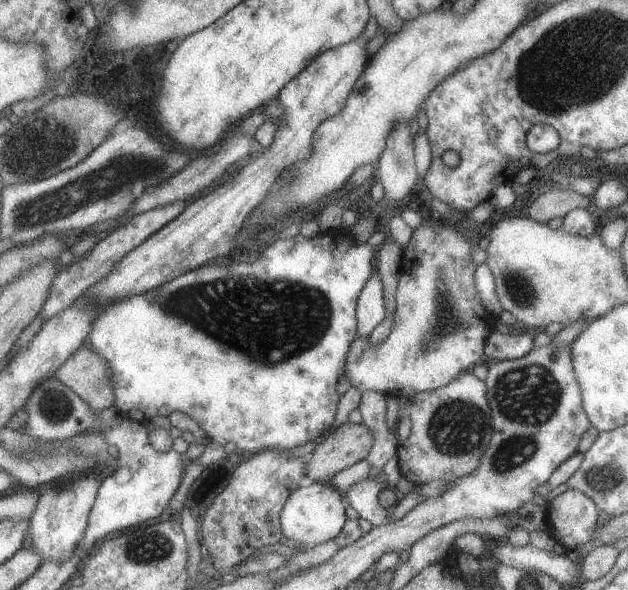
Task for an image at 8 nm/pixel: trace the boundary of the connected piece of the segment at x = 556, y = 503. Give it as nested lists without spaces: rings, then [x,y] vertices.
[[[567,489],[546,502],[545,523],[546,530],[554,537],[556,543],[565,547],[567,554],[575,554],[579,547],[592,539],[596,527],[599,509],[594,502],[580,491]]]

